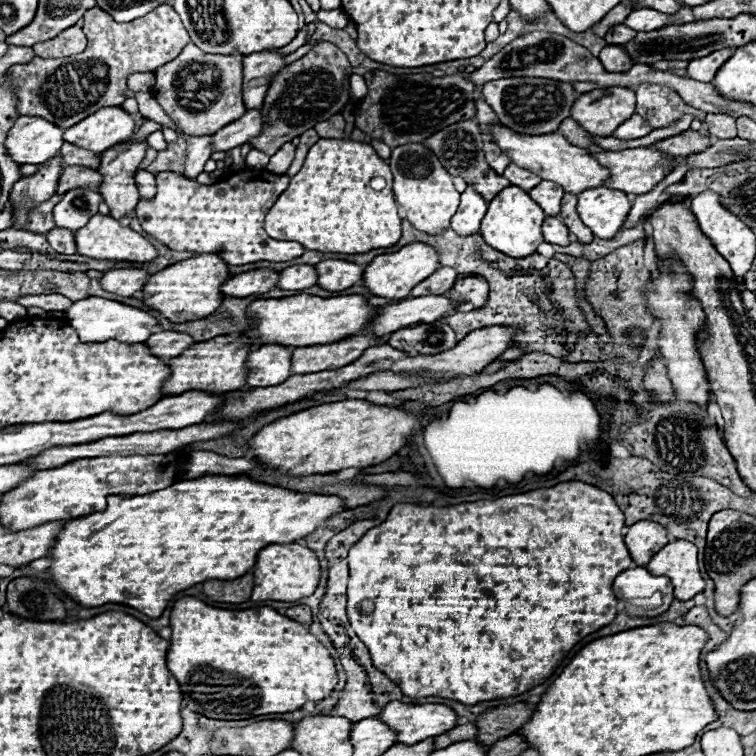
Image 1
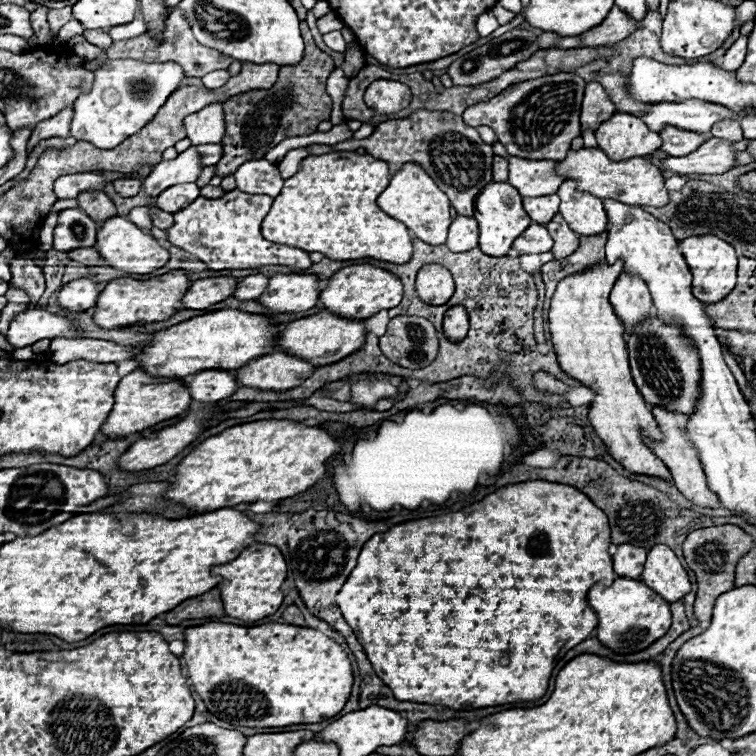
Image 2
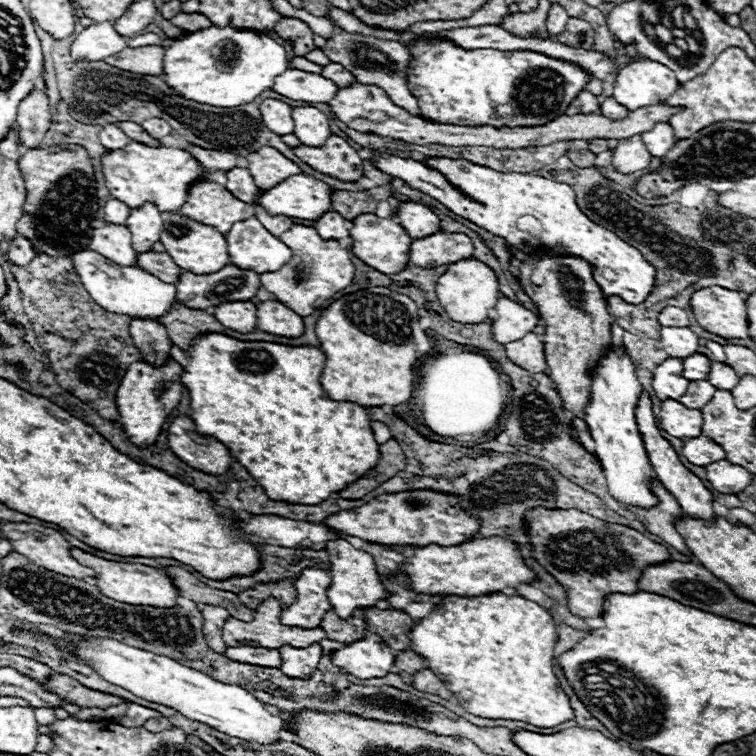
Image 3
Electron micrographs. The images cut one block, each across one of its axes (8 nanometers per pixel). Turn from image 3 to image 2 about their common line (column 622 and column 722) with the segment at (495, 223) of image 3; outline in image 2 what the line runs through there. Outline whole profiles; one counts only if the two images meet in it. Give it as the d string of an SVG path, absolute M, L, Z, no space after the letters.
M692 236L680 242L680 252L692 272L692 292L702 304L716 304L726 298L736 284L736 252L730 244L716 236Z

